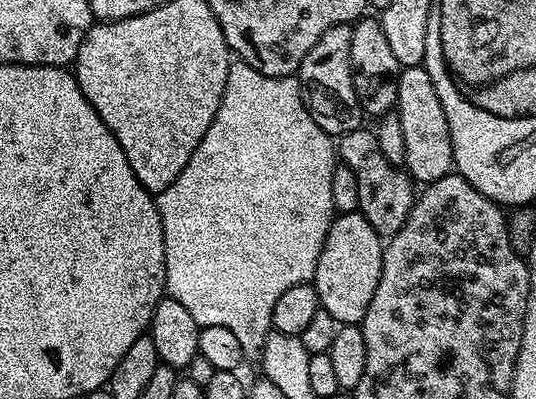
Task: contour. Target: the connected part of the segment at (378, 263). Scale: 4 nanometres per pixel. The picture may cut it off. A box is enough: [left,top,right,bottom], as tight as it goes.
[313,211,384,325]

